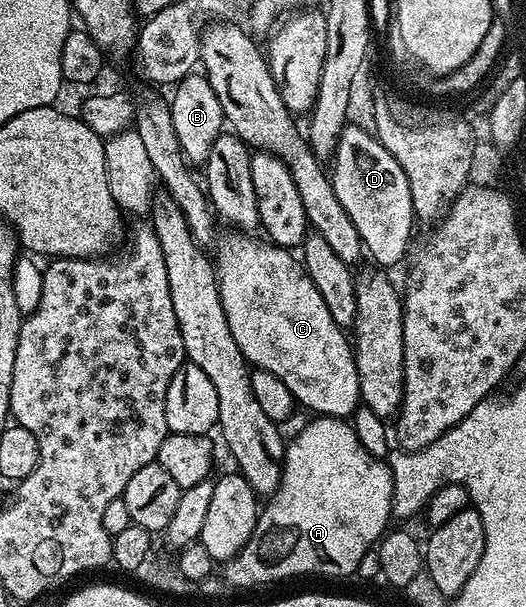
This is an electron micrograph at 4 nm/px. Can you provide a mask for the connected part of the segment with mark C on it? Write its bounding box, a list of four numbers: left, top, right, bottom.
[214,231,361,418]

